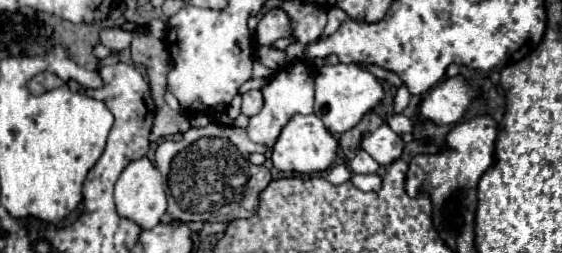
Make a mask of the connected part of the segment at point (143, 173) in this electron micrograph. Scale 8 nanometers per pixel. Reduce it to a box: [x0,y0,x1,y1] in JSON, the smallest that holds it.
[115,157,167,229]

